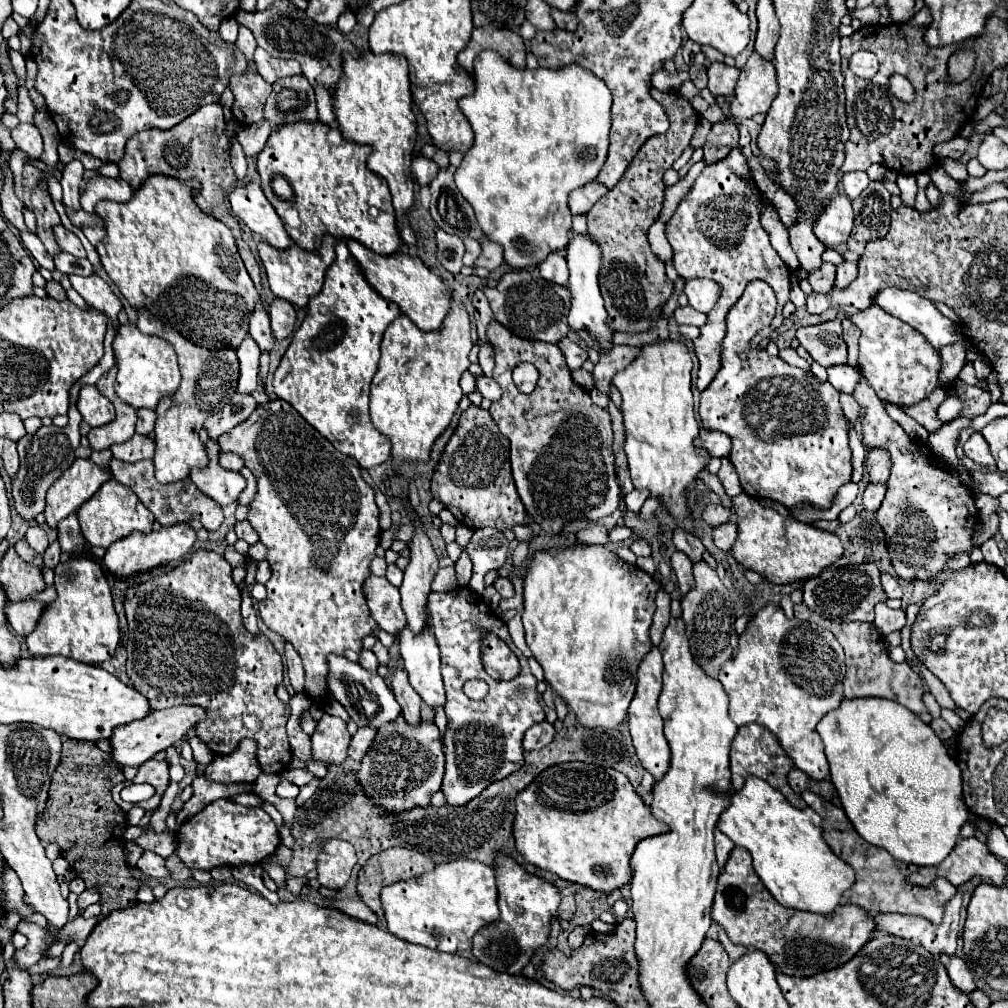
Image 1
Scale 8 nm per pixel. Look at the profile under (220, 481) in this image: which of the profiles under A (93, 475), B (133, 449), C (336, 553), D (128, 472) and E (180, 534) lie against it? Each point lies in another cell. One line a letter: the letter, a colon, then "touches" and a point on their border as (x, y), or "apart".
A: apart
B: apart
C: touches (218, 445)
D: touches (204, 493)
E: apart

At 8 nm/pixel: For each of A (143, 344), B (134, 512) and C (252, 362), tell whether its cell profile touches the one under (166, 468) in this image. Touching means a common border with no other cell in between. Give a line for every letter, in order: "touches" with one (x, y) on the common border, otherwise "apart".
A: touches (178, 368)
B: apart
C: touches (238, 370)

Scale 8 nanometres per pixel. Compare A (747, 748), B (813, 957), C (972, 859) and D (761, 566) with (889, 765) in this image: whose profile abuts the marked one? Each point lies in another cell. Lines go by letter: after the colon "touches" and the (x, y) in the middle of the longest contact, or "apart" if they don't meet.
A: apart
B: apart
C: touches (943, 860)
D: apart

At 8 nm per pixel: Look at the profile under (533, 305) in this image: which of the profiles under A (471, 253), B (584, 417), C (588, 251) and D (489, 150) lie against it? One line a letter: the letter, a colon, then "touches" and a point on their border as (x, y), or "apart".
A: apart
B: touches (522, 336)
C: touches (570, 307)
D: touches (520, 270)

